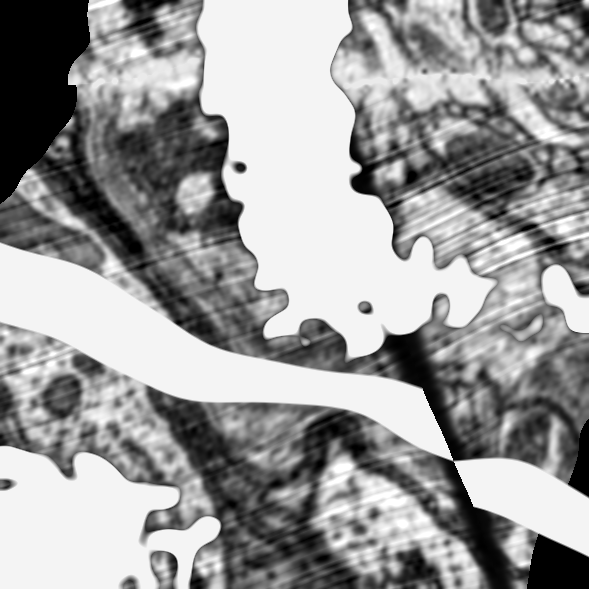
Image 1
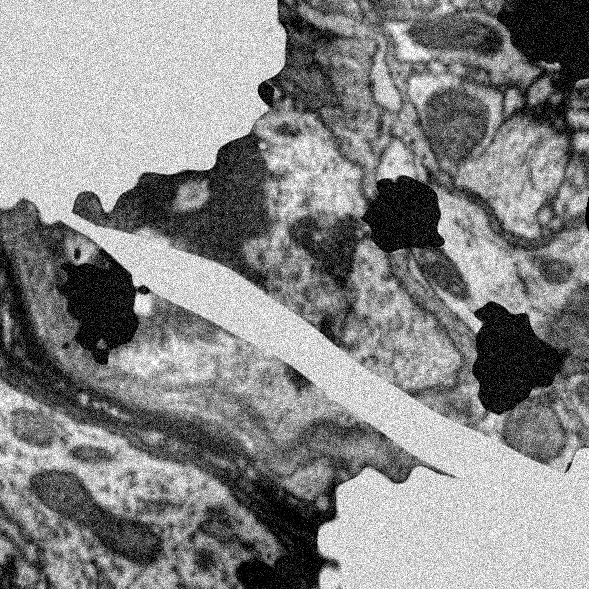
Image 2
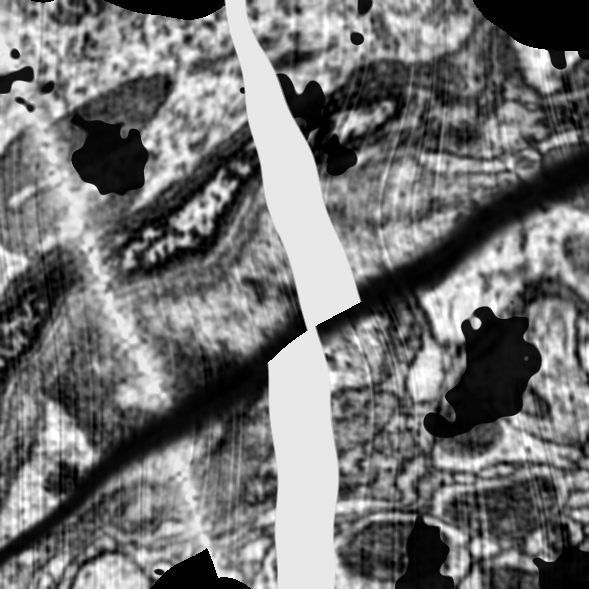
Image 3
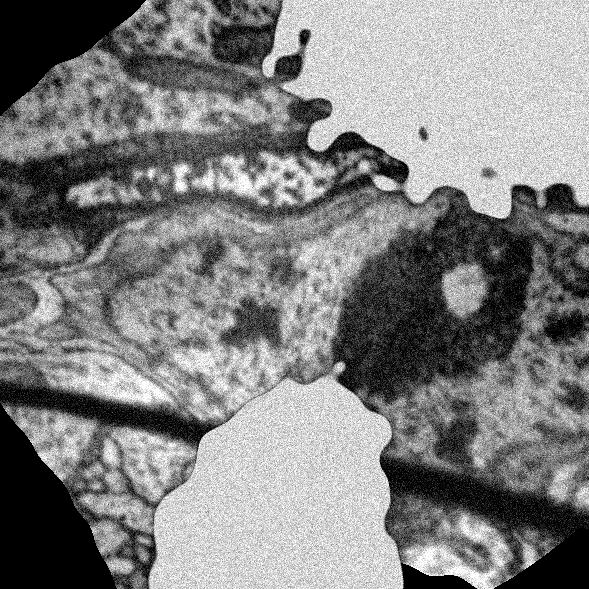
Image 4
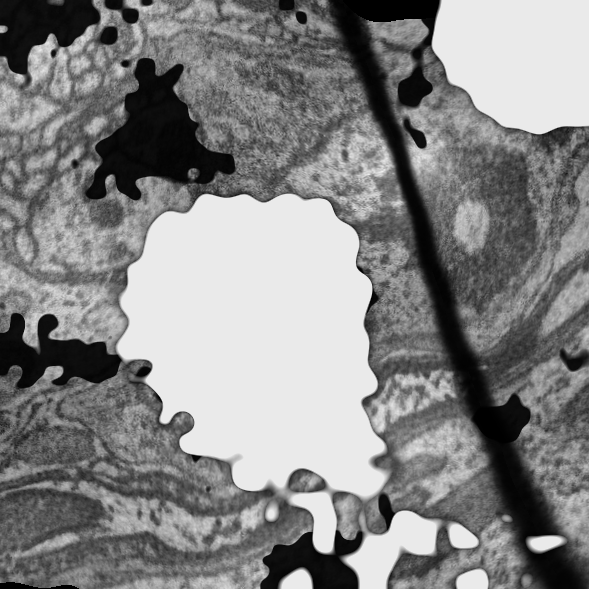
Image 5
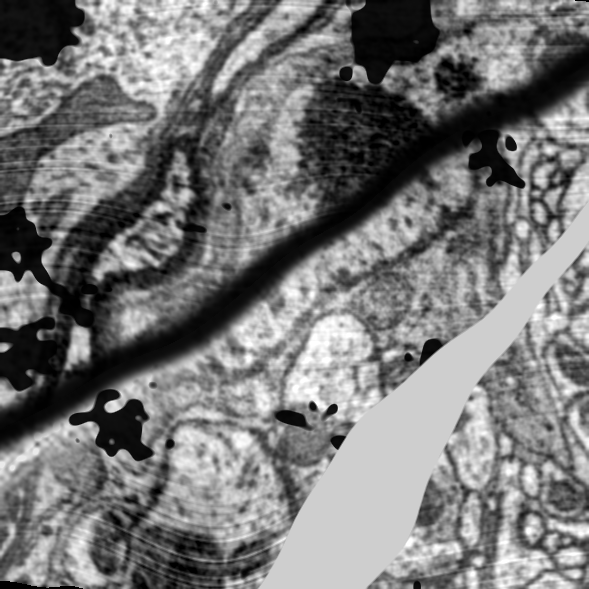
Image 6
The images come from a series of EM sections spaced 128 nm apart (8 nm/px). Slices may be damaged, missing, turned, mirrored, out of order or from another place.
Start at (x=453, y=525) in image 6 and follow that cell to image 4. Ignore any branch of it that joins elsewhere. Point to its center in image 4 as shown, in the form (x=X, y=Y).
(x=160, y=442)

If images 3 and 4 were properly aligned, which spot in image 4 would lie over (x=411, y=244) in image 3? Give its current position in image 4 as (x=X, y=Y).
(x=173, y=303)

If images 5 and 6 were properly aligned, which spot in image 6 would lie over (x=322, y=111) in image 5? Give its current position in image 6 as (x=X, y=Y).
(x=456, y=239)

